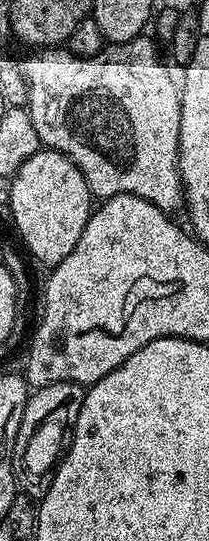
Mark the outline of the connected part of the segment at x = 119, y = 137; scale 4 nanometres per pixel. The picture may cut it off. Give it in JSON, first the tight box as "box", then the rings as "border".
{"box":[20,35,184,211],"border":[[[143,35],[131,41],[125,41],[123,45],[107,44],[102,52],[95,57],[77,57],[67,53],[65,48],[62,47],[46,47],[41,51],[31,52],[34,53],[31,57],[25,58],[23,56],[20,64],[28,87],[26,108],[30,110],[30,118],[36,127],[36,135],[40,135],[43,146],[54,149],[57,153],[63,153],[65,157],[72,159],[72,163],[76,163],[76,167],[84,175],[90,192],[95,198],[105,199],[127,193],[128,195],[136,195],[140,199],[148,199],[156,207],[167,211],[181,210],[184,205],[184,194],[182,192],[182,176],[178,173],[178,148],[180,147],[180,103],[182,102],[182,94],[179,82],[176,77],[174,81],[173,75],[170,74],[171,66],[165,60],[162,62],[158,58],[158,49],[149,41],[148,37]]]}

